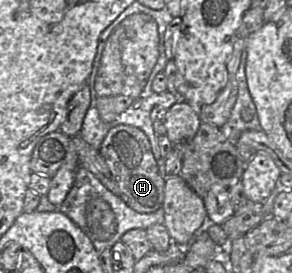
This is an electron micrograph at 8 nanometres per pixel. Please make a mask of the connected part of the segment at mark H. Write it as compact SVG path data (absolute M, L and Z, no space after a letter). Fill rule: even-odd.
M120 124L110 128L99 152L120 189L126 204L139 213L153 213L163 206L165 179L161 176L151 144L139 128Z

